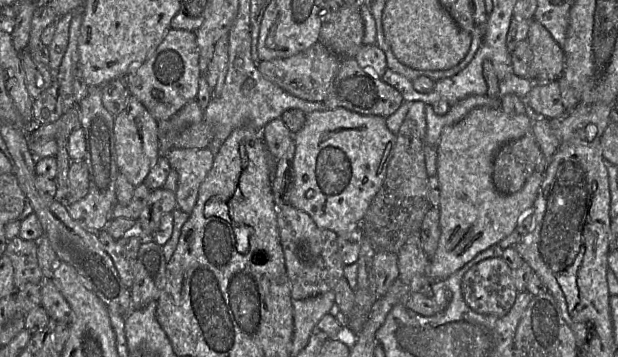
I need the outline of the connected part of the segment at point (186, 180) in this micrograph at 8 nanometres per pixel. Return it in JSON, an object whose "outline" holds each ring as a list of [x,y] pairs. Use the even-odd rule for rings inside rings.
{"outline":[[[174,148],[166,159],[178,174],[177,208],[190,214],[196,204],[199,187],[212,168],[214,154],[208,148]]]}

